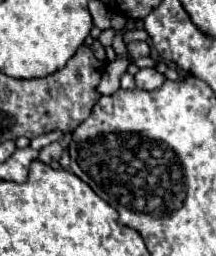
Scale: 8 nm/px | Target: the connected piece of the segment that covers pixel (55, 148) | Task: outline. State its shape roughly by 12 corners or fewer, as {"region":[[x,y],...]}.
{"region":[[51,142],[39,152],[39,160],[49,164],[63,154],[59,142]]}

